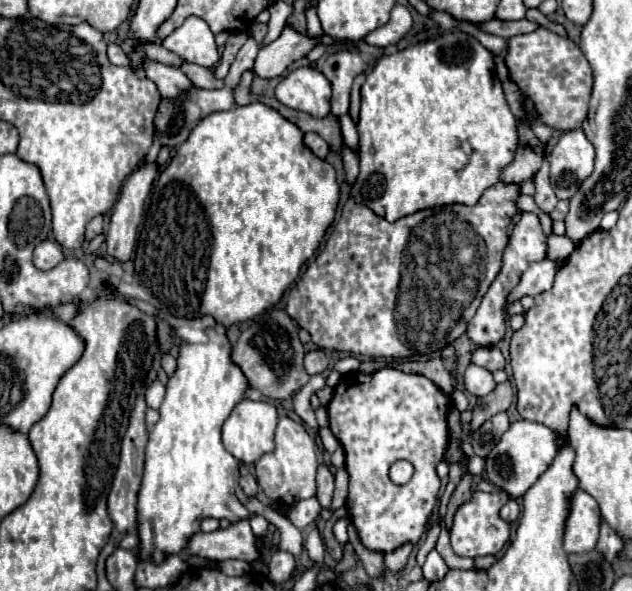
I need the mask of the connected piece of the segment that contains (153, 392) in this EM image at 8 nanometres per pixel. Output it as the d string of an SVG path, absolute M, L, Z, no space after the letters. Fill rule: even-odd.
M154 380L154 382L148 386L148 390L146 390L146 404L148 404L150 408L158 410L160 404L162 404L162 400L164 400L164 384L162 384L160 380Z

